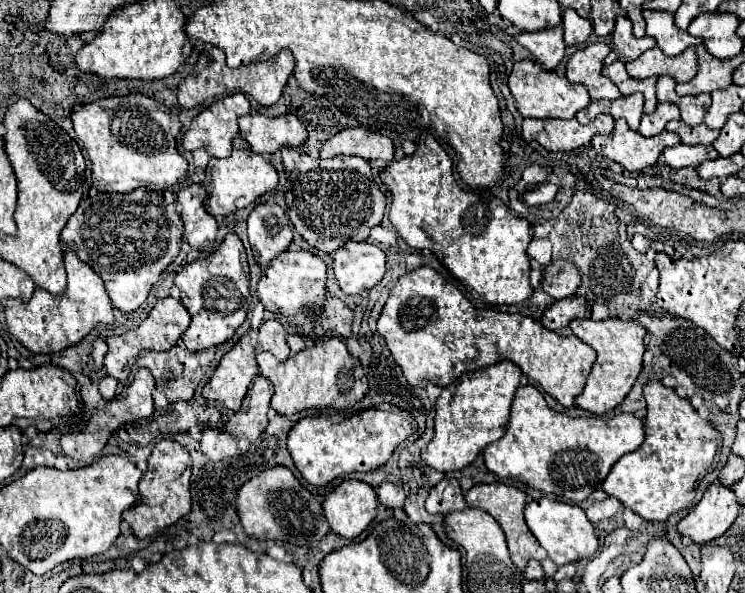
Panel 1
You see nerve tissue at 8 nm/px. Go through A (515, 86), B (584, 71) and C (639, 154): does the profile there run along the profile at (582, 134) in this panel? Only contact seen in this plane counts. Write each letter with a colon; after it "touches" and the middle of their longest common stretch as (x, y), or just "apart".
A: touches (550, 118)
B: apart
C: touches (604, 133)

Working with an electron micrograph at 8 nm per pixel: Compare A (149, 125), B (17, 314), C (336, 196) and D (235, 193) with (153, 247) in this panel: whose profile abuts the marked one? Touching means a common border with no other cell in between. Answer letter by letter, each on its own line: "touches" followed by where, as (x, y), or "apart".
A: touches (126, 192)
B: touches (94, 271)
C: apart
D: apart

